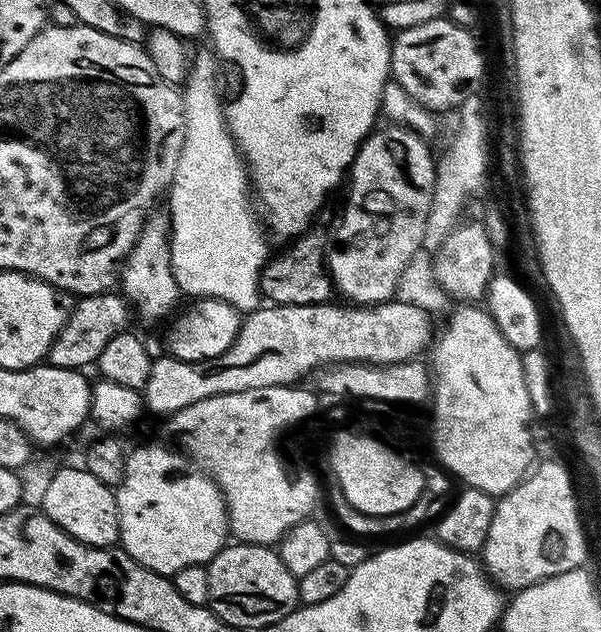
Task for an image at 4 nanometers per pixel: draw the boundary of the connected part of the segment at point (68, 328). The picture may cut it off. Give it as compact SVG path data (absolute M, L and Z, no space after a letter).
M110 291L80 298L47 352L48 364L71 370L82 370L89 364L92 366L112 337L128 326L129 317L131 318L131 307L122 294Z

